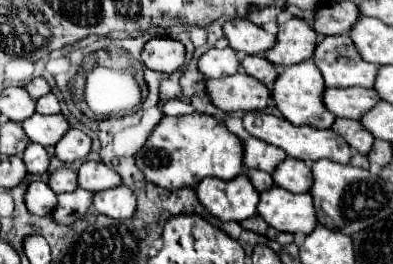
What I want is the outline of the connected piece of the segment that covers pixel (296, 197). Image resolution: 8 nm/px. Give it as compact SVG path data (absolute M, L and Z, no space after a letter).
M279 186L261 192L257 214L275 230L291 234L311 234L317 228L317 212L311 194L293 194Z

